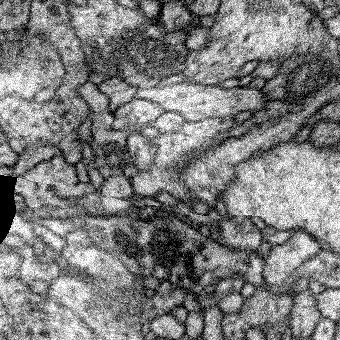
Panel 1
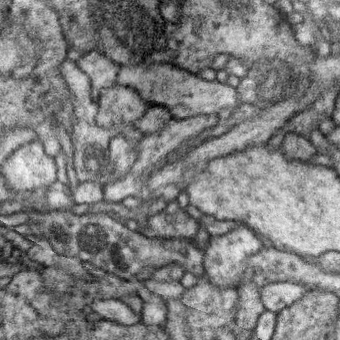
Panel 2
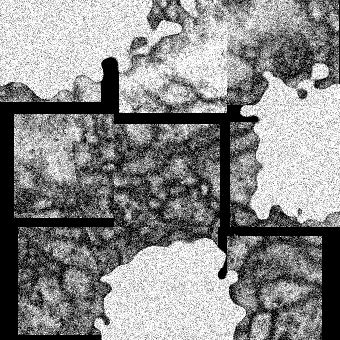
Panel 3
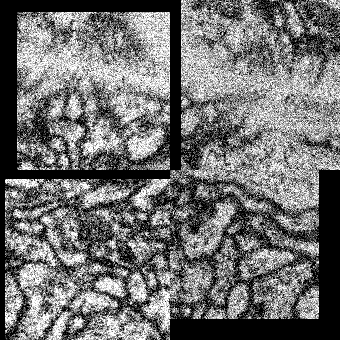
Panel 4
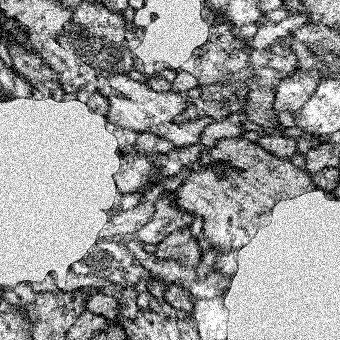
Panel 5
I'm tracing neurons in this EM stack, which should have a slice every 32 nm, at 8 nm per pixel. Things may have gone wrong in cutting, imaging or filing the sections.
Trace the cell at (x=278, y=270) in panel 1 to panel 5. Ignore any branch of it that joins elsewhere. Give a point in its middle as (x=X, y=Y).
(x=214, y=323)

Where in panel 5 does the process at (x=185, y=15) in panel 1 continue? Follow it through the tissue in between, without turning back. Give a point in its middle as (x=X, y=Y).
(x=88, y=15)

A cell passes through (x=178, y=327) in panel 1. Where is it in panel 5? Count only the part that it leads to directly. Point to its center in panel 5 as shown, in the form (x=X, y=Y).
(x=84, y=327)

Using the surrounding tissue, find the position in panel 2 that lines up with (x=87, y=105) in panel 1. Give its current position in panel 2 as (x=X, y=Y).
(x=67, y=87)

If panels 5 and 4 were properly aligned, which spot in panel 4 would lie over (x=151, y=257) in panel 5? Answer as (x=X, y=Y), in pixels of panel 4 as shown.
(x=147, y=226)

